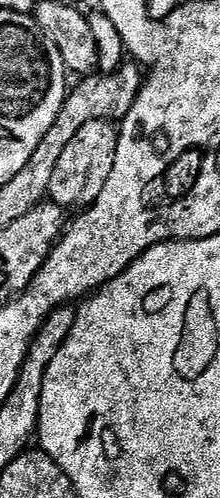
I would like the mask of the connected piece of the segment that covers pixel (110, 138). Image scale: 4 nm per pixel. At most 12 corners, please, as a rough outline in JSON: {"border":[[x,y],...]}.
{"border":[[92,121],[54,170],[51,202],[95,203],[114,169],[119,130]]}

